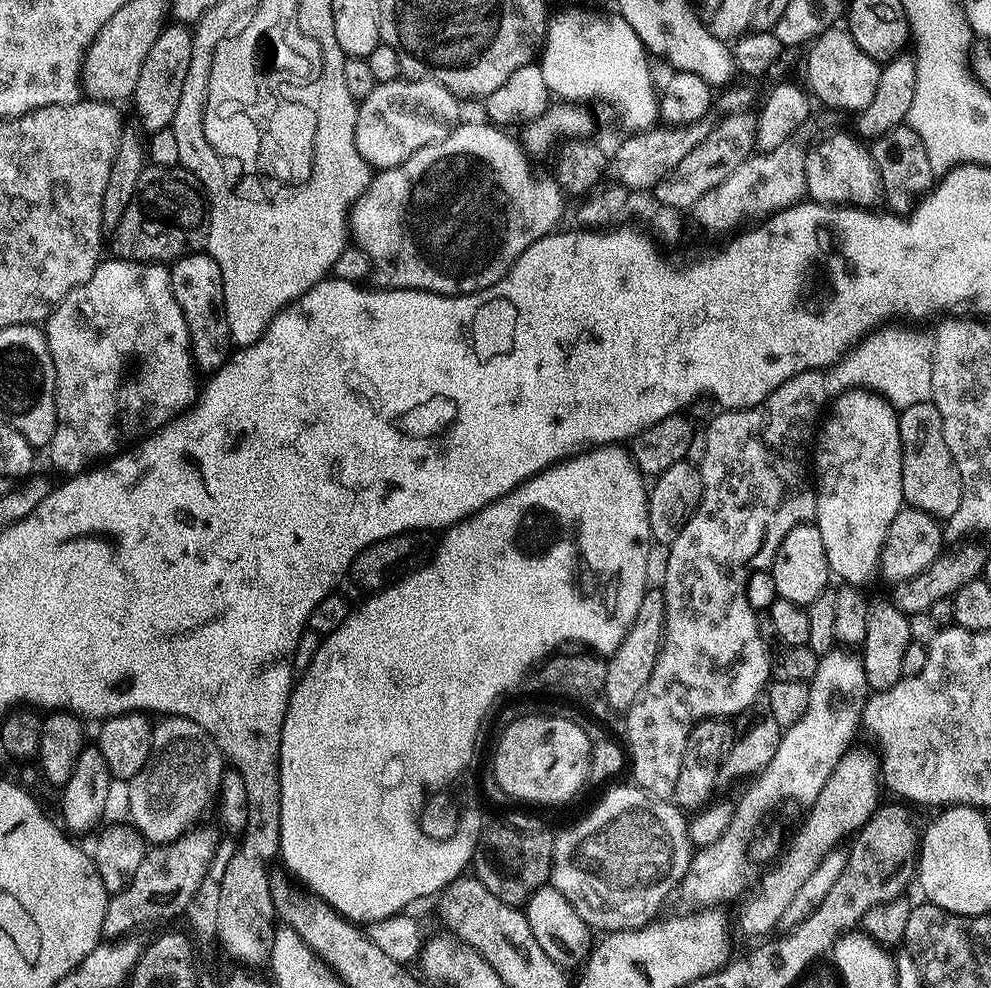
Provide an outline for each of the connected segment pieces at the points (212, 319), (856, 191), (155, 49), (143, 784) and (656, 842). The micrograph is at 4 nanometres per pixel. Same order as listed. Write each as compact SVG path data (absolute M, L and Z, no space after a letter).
M182 258L171 265L170 271L172 274L172 293L178 306L184 312L189 335L192 337L192 355L195 363L201 369L221 368L226 359L226 351L224 352L226 336L218 323L217 313L222 308L221 296L225 285L222 282L222 270L218 270L218 262L214 262L214 258Z
M832 132L829 136L822 137L809 150L808 157L803 157L802 163L808 183L806 192L815 203L872 206L875 205L876 199L881 199L880 175L869 145L859 135L849 132Z
M169 23L158 34L158 42L150 46L150 54L146 54L142 74L138 76L134 103L149 133L153 134L171 125L174 110L178 110L178 98L182 98L182 82L186 82L186 70L190 70L193 43L194 32L191 27Z
M164 716L161 721L161 724L157 723L152 729L152 753L146 762L146 766L142 766L142 770L138 770L138 774L134 774L134 778L127 781L126 784L126 788L128 788L128 812L132 815L133 820L131 823L134 825L135 831L139 832L140 835L144 837L145 841L152 846L175 843L180 836L184 835L193 827L192 823L194 823L208 807L210 807L210 809L213 807L220 790L220 780L226 769L226 761L223 752L221 752L217 744L212 741L212 736L206 734L206 730L202 730L202 726L198 726L198 722L190 722L181 716Z
M609 787L609 792L593 806L592 812L586 813L573 828L557 831L552 842L551 887L558 889L570 906L574 906L589 929L601 928L599 931L604 934L623 932L625 928L642 928L655 921L656 911L663 906L664 899L679 889L680 880L688 873L688 863L694 855L685 813L675 803L658 800L641 788L627 787Z

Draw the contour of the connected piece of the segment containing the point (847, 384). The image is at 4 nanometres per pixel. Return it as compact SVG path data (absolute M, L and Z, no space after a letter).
M880 330L871 335L869 346L857 345L847 359L833 364L824 372L826 394L840 396L854 388L876 392L898 410L917 405L932 396L932 346L925 338L910 330Z

